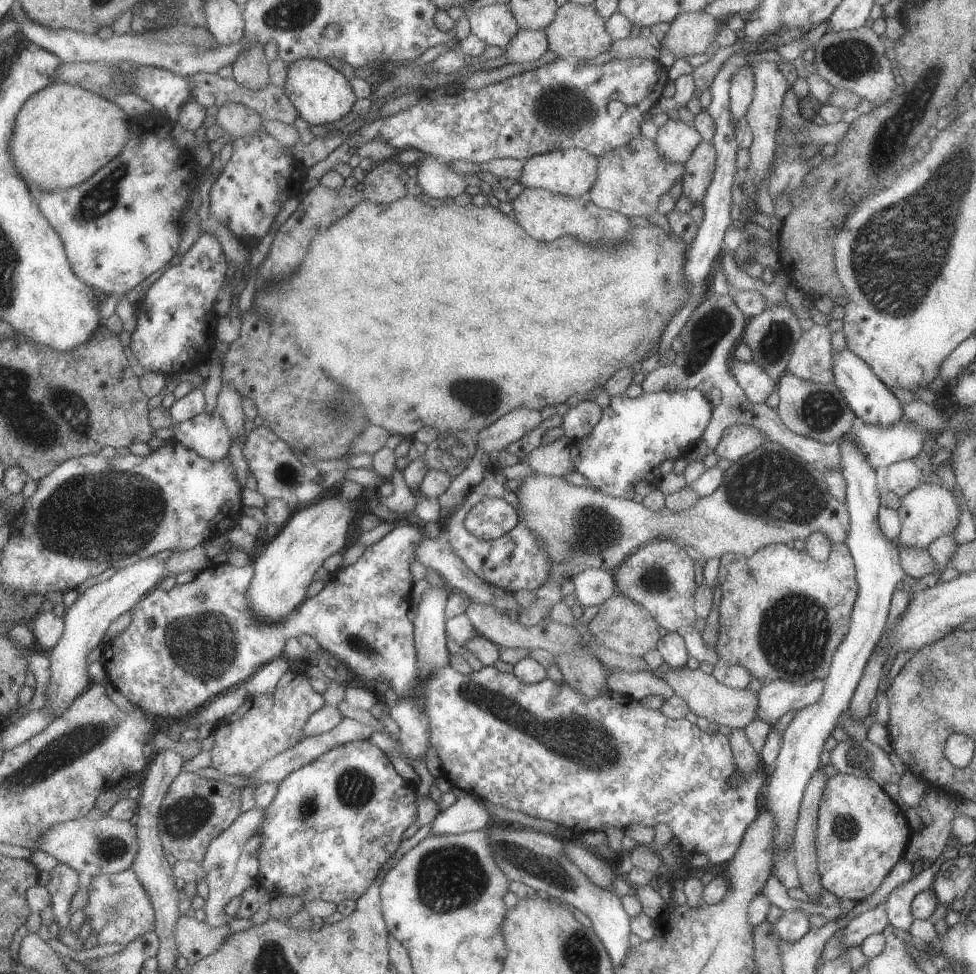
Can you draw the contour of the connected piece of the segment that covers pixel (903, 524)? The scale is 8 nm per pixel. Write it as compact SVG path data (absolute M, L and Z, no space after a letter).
M921 482L917 488L909 490L905 496L899 497L899 506L896 510L900 532L895 540L897 545L926 548L933 540L952 534L957 526L959 516L959 502L955 496L943 485L932 485Z

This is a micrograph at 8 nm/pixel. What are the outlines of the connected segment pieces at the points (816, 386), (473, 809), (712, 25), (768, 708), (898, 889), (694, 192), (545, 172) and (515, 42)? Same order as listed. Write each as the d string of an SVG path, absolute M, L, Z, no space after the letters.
M784 373L776 382L779 405L776 412L783 426L794 434L819 443L838 443L853 424L854 414L833 383L813 383Z
M451 786L455 802L438 812L430 823L428 835L466 834L477 829L485 829L491 815L475 796Z
M683 11L670 23L659 44L671 52L675 60L703 54L716 40L720 25L722 21L703 11Z
M819 678L807 684L791 684L785 680L771 680L757 692L757 719L771 725L783 714L810 706L823 692Z
M946 845L941 852L941 856L937 860L931 862L931 866L927 870L919 872L912 876L909 880L901 882L895 886L885 901L885 913L887 914L888 925L902 931L908 931L913 919L910 914L911 900L915 894L926 889L932 889L932 883L939 870L939 866L947 860L957 857L957 849Z
M701 140L684 163L684 174L681 178L681 196L695 204L702 202L705 190L711 182L715 167L715 150L713 144Z
M564 149L527 158L517 182L522 187L541 188L551 194L581 198L593 186L595 178L597 178L597 157L582 149Z
M522 30L511 38L511 42L503 48L503 56L507 63L525 64L535 62L547 52L548 43L544 30Z

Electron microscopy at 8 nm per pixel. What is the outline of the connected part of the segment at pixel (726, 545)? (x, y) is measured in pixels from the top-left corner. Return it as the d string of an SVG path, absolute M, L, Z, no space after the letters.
M768 440L737 461L731 461L727 470L723 471L721 486L717 486L717 490L701 496L693 506L678 512L665 508L652 512L631 499L616 498L594 487L573 486L562 478L537 473L532 476L529 474L521 480L515 496L516 518L523 520L525 526L529 526L529 530L533 530L537 539L543 542L547 558L553 564L549 570L549 579L561 582L589 568L613 572L627 556L653 539L669 539L674 542L678 538L685 545L701 552L703 557L719 558L726 553L750 556L755 550L774 543L791 545L793 540L805 541L813 532L821 532L830 544L843 543L849 528L846 502L837 502L827 492L822 474L782 449L778 443Z

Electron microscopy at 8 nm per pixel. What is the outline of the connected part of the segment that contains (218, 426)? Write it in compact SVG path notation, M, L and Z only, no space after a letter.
M217 409L212 414L204 412L181 424L176 423L174 439L211 462L219 462L230 456L234 442Z

